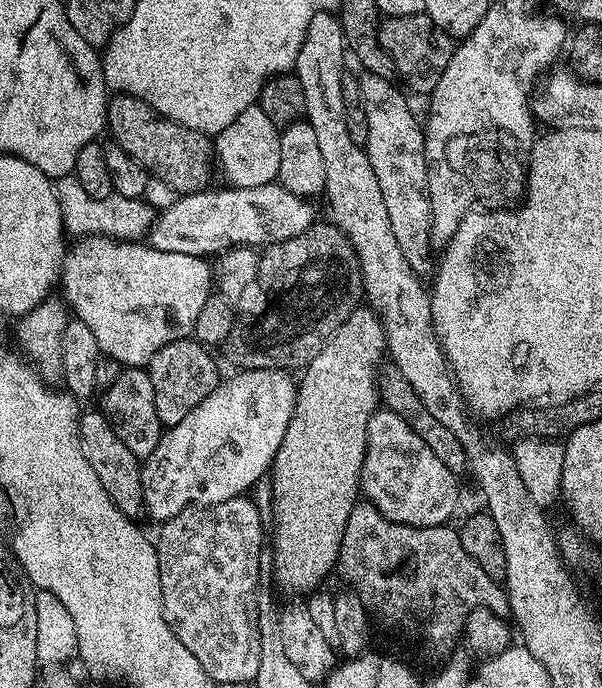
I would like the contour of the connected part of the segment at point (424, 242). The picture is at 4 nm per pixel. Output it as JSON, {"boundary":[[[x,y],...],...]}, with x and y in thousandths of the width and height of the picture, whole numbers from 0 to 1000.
{"boundary":[[[605,108],[596,112],[601,131],[601,154],[608,160],[611,206],[608,219],[621,259],[635,276],[635,295],[648,315],[648,330],[661,350],[674,381],[693,401],[709,403],[721,390],[721,362],[718,359],[718,307],[711,286],[711,231],[704,222],[704,188],[699,176],[691,176],[678,145],[653,118]]]}

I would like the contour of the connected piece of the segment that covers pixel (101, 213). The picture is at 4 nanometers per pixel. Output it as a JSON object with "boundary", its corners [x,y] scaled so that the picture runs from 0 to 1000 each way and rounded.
{"boundary":[[[125,254],[105,256],[91,263],[90,272],[100,295],[100,310],[106,318],[106,336],[120,346],[183,343],[204,346],[213,352],[229,352],[244,344],[262,313],[261,304],[251,302],[238,289],[224,291],[191,282],[176,288],[150,288],[150,282],[136,276]]]}

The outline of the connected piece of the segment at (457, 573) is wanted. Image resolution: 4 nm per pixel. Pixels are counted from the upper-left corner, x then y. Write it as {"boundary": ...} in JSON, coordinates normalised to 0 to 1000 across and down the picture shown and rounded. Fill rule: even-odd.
{"boundary":[[[593,730],[588,741],[581,741],[581,753],[575,753],[575,770],[568,776],[561,831],[571,836],[571,843],[578,847],[573,850],[601,875],[601,881],[611,888],[613,897],[620,903],[633,901],[635,906],[653,907],[658,913],[679,913],[681,917],[693,919],[714,940],[726,942],[733,951],[743,951],[752,946],[766,935],[771,922],[771,906],[779,892],[787,887],[806,884],[829,895],[842,897],[846,894],[844,862],[839,850],[832,844],[814,840],[814,834],[807,834],[807,828],[801,828],[801,823],[794,823],[794,817],[787,817],[787,811],[781,811],[781,805],[774,805],[774,799],[764,786],[764,775],[756,766],[751,767],[751,765],[729,762],[728,765],[689,767],[679,762],[656,762],[643,756],[620,733],[610,730]]]}

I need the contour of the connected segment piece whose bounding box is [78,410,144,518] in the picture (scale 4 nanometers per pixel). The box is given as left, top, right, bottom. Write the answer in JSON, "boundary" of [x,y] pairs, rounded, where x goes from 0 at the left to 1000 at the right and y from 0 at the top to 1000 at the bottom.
{"boundary":[[[140,596],[135,597],[130,609],[136,660],[143,666],[143,672],[150,672],[150,677],[156,677],[156,689],[163,689],[163,701],[169,701],[169,712],[176,712],[176,718],[183,718],[189,735],[196,741],[203,741],[206,750],[231,751],[239,744],[239,719],[233,693],[234,670],[219,658],[216,648],[209,648],[209,642],[203,642],[203,637],[196,637],[196,631],[189,631],[189,619],[183,619],[179,606],[173,603],[171,597],[146,599],[146,596]]]}

